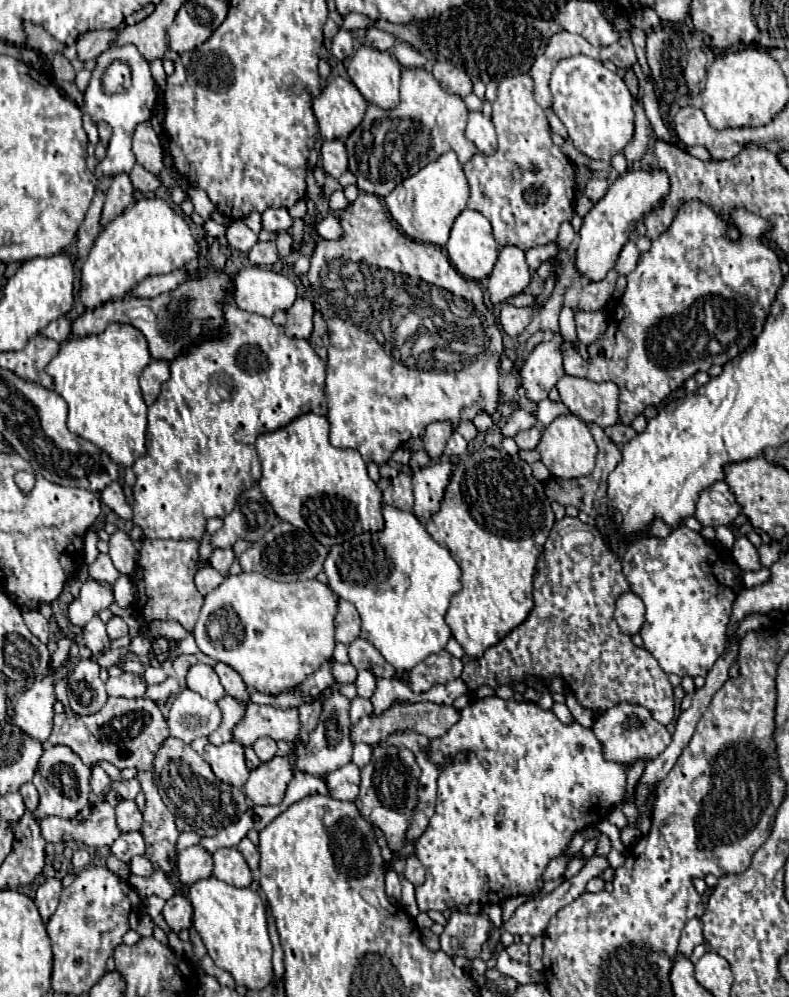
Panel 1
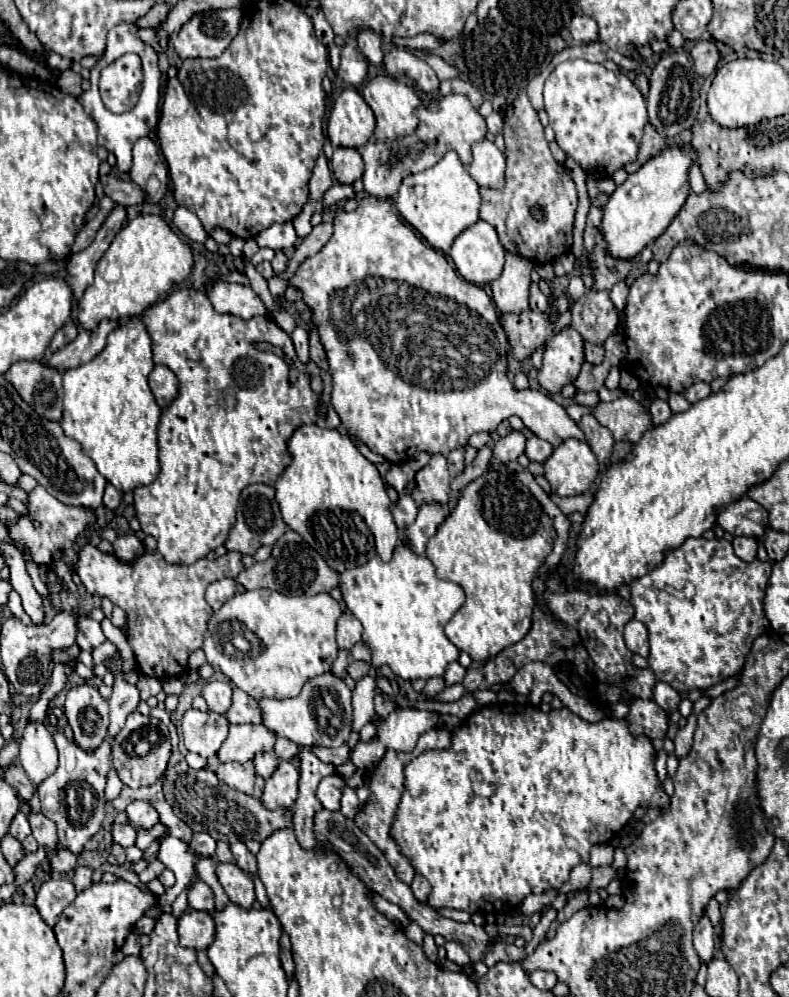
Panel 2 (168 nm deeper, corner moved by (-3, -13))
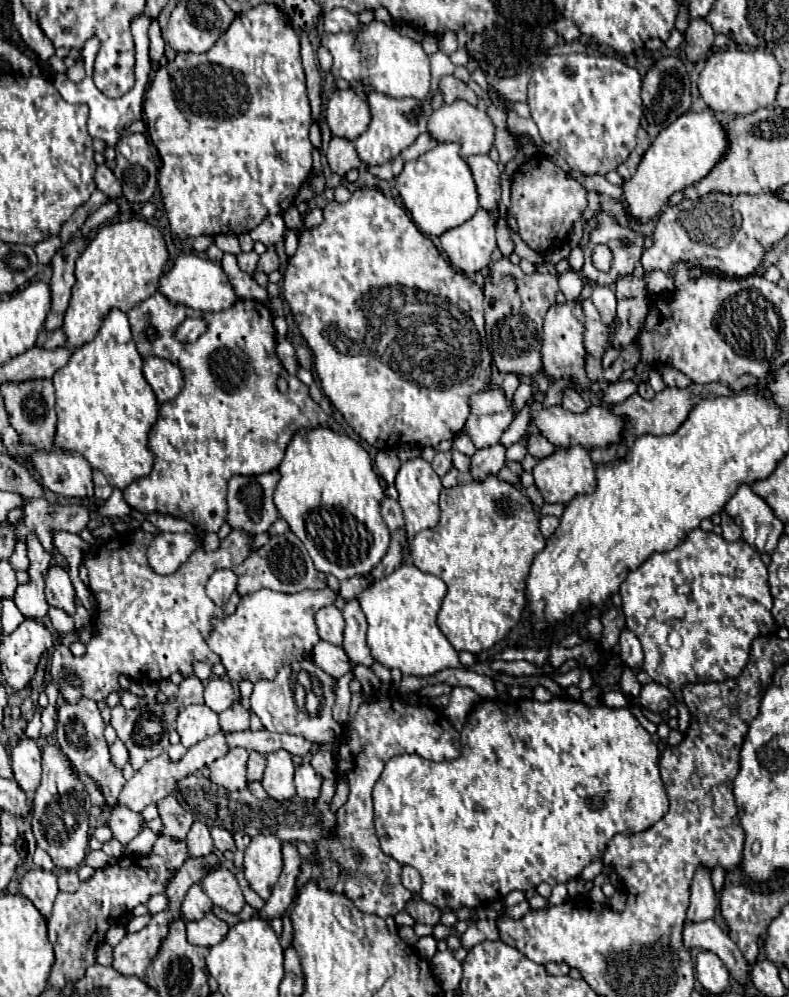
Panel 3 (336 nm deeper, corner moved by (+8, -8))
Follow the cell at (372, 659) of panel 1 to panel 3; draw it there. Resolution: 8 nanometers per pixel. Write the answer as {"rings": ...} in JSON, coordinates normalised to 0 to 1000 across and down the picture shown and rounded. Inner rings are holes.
{"rings":[[[409,642],[397,650],[394,662],[402,668],[407,668],[407,672],[420,676],[422,680],[432,680],[447,672],[447,666],[445,666],[442,658],[435,654],[435,650],[422,648],[417,644],[409,644]]]}

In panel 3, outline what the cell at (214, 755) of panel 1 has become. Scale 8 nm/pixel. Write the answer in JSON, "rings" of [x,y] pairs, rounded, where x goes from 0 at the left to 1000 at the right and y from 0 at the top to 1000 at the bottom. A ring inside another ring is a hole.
{"rings":[[[295,750],[285,760],[278,760],[265,768],[267,776],[265,782],[275,784],[278,788],[285,788],[288,792],[305,792],[313,788],[313,776],[311,776],[311,766],[313,766],[313,752],[311,750]]]}

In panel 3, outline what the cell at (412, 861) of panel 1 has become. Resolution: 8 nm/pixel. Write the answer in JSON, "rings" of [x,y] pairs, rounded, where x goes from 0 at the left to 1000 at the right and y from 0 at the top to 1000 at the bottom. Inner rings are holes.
{"rings":[[[513,869],[511,871],[511,877],[508,877],[508,883],[511,883],[511,889],[521,895],[521,897],[531,897],[534,893],[534,877],[521,871],[521,869]]]}

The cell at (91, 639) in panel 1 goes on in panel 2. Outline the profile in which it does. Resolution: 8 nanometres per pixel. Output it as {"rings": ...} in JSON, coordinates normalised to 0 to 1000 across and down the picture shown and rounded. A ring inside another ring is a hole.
{"rings":[[[104,617],[99,621],[99,635],[96,635],[96,645],[101,647],[101,651],[117,653],[119,649],[124,649],[132,643],[134,643],[134,639],[129,635],[127,625],[112,617]]]}

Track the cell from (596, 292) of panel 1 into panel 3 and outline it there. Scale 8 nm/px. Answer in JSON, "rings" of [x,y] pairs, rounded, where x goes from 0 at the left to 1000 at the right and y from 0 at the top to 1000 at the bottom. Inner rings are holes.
{"rings":[[[734,301],[739,313],[741,313],[741,333],[739,333],[739,343],[747,355],[752,355],[754,359],[762,359],[772,347],[772,329],[762,323],[762,317],[757,313],[757,309],[752,307],[752,303],[744,301]]]}

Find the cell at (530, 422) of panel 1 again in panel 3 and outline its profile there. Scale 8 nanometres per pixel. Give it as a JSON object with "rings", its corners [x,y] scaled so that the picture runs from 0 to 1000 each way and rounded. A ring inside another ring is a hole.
{"rings":[[[625,445],[620,449],[605,451],[597,457],[597,477],[605,479],[617,479],[622,475],[630,475],[640,467],[640,447]]]}

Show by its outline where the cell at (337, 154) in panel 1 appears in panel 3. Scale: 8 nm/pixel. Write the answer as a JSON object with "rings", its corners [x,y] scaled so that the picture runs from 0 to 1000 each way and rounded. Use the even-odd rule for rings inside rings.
{"rings":[[[420,138],[417,150],[414,150],[414,162],[417,162],[417,169],[430,177],[437,177],[437,173],[458,166],[458,160],[452,156],[447,142],[437,138]]]}

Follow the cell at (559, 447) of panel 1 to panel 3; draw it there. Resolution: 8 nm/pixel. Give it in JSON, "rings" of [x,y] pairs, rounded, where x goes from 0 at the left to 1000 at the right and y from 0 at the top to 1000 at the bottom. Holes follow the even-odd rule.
{"rings":[[[724,447],[724,449],[703,449],[703,453],[693,459],[686,459],[681,467],[676,469],[678,487],[691,497],[691,504],[711,504],[721,506],[731,495],[752,491],[752,479],[754,479],[754,465],[747,459],[747,451],[739,447]]]}

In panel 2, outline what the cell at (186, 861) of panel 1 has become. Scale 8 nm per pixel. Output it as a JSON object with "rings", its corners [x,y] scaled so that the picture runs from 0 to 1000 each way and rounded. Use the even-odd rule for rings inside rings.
{"rings":[[[251,884],[241,896],[238,896],[238,906],[246,914],[259,914],[259,916],[271,916],[271,896],[269,892],[259,886]]]}

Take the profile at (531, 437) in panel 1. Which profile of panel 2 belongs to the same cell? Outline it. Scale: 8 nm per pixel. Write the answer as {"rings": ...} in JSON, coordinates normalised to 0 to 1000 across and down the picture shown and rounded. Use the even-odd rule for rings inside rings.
{"rings":[[[679,436],[672,438],[669,444],[667,444],[667,456],[669,456],[672,462],[689,464],[700,456],[700,452],[702,452],[702,448],[695,442],[689,442],[689,440],[679,438]]]}

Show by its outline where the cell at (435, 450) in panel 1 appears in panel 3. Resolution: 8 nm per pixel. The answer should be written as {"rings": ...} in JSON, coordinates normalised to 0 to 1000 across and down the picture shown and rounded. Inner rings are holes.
{"rings":[[[523,459],[523,461],[511,463],[503,473],[501,487],[506,493],[506,506],[513,516],[513,530],[518,534],[518,540],[523,540],[534,532],[549,530],[556,520],[556,493],[561,487],[559,487],[556,477],[546,469],[546,465],[534,459]]]}

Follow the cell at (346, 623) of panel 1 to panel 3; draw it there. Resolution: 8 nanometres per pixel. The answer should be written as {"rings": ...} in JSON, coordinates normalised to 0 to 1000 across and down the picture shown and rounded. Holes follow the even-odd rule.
{"rings":[[[427,608],[407,610],[399,616],[399,626],[402,626],[407,642],[412,642],[417,646],[425,646],[425,648],[432,648],[437,620],[435,620],[435,614]]]}

